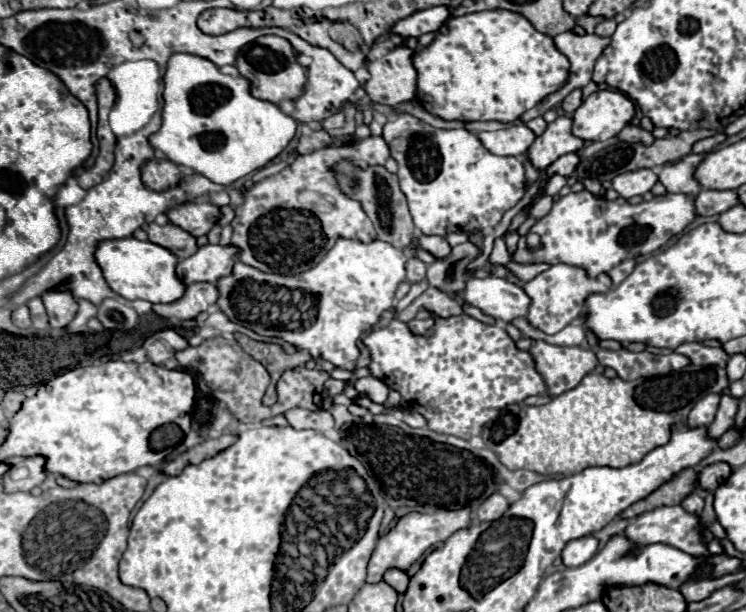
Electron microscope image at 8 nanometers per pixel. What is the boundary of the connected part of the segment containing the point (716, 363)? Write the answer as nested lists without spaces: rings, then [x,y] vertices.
[[[698,342],[692,344],[682,344],[676,348],[678,354],[684,354],[686,358],[690,358],[690,362],[694,365],[702,367],[720,367],[725,368],[728,362],[728,354],[722,348],[710,348]]]

